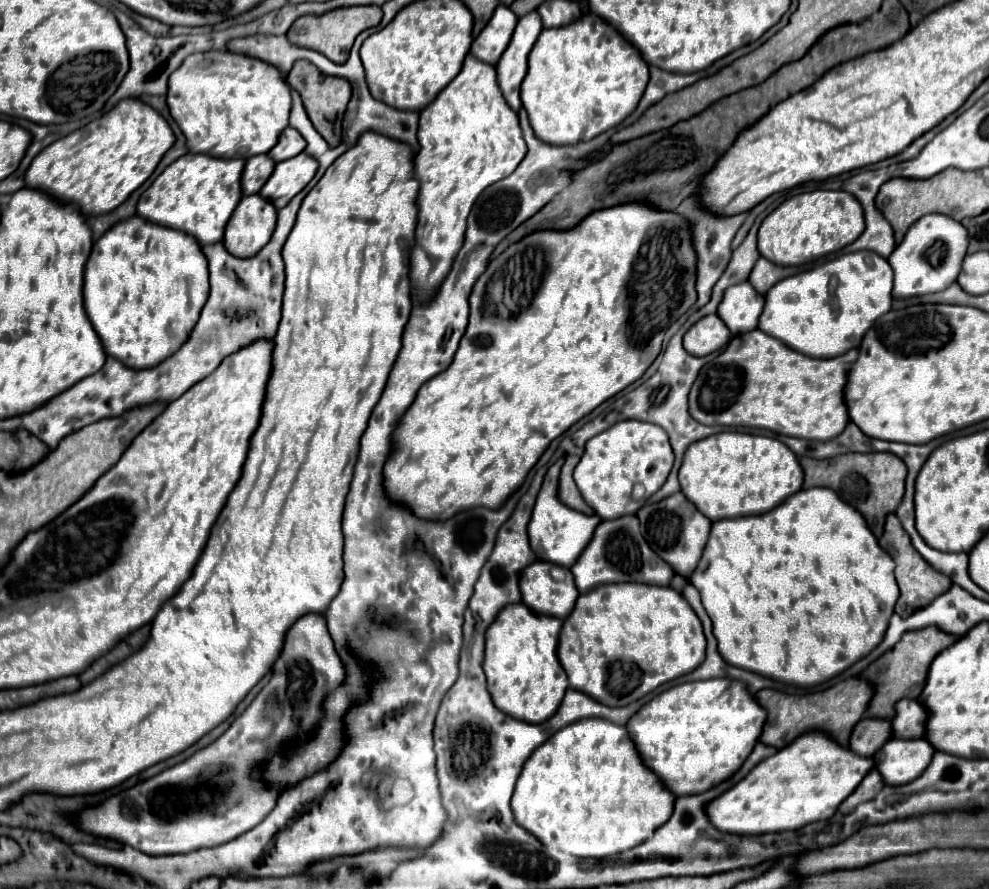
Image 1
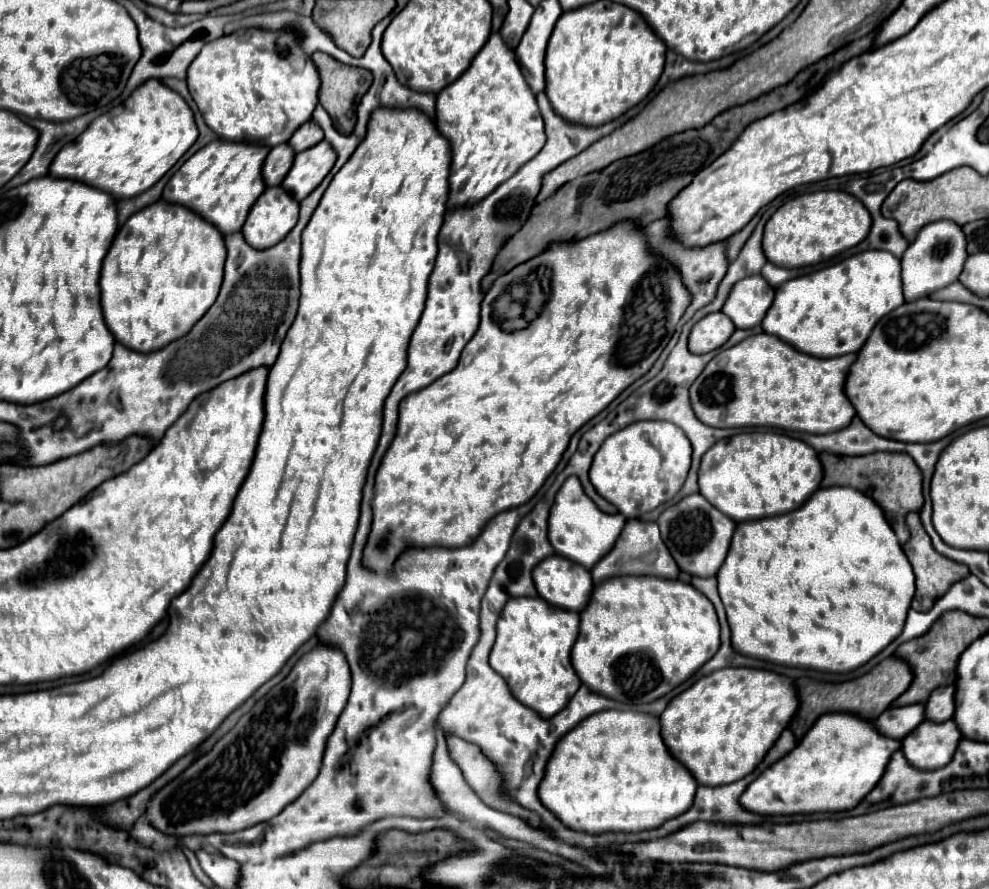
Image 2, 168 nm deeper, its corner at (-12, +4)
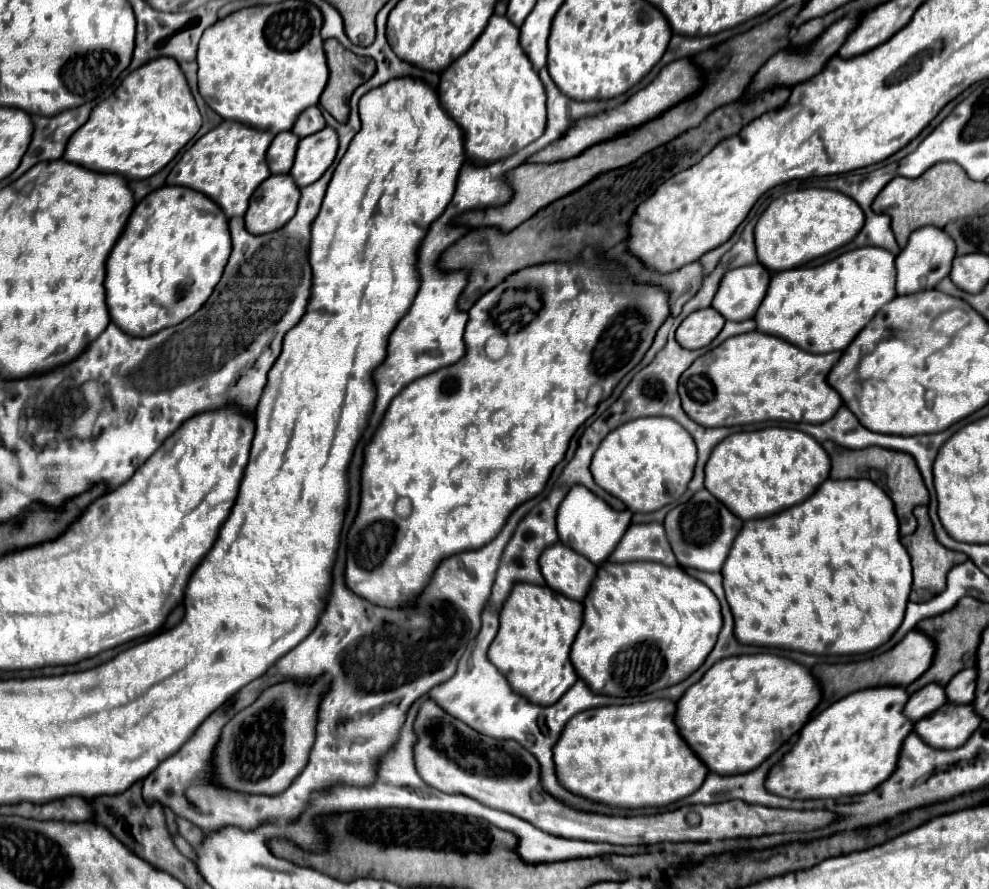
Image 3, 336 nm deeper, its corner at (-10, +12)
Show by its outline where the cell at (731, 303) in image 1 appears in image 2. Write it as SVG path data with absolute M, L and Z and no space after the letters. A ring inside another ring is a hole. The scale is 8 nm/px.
M746 276L738 280L722 306L722 312L734 322L736 328L754 328L772 306L774 288L760 276Z

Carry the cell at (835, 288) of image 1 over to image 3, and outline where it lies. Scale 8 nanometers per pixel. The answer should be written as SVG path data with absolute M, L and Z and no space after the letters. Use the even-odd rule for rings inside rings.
M864 246L864 248L844 252L838 258L824 262L816 268L792 268L792 270L774 274L770 280L768 294L762 300L754 320L760 332L780 336L782 340L788 340L790 344L796 344L802 350L808 350L814 354L824 354L824 352L834 352L834 350L842 352L856 338L856 334L872 320L872 316L886 302L896 298L894 286L896 286L894 256L884 248Z

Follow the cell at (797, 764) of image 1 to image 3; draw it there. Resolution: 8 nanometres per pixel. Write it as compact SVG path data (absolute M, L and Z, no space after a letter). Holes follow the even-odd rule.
M868 688L830 704L800 730L800 740L774 764L764 780L770 794L792 800L842 798L874 790L896 768L904 738L914 722L902 714L908 694L904 688Z

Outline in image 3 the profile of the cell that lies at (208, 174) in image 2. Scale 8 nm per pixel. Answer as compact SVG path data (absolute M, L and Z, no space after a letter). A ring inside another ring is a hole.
M222 122L182 154L182 158L168 174L166 184L202 192L222 208L226 218L244 216L250 196L270 176L270 170L266 166L266 150L272 140L272 132L260 132L240 122Z

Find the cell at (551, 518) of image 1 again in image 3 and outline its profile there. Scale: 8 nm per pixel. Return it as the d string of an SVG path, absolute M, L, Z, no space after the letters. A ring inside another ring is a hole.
M574 484L558 506L556 526L558 526L558 536L560 536L562 544L580 552L588 560L592 560L592 564L600 566L612 554L612 548L616 548L616 544L620 542L620 536L624 536L624 532L630 524L630 518L632 518L630 510L618 512L618 510L610 508L602 498L592 494L588 488Z

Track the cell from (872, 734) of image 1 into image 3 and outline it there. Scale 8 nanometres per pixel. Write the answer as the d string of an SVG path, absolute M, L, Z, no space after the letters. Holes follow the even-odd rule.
M928 684L910 696L910 700L904 706L904 716L910 718L912 722L916 722L916 720L932 714L934 710L938 710L944 702L946 702L944 688L938 684Z

